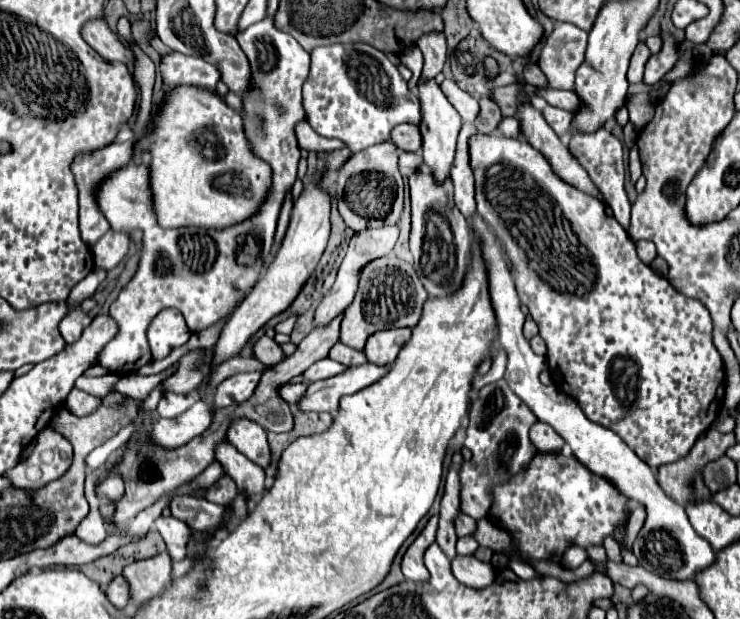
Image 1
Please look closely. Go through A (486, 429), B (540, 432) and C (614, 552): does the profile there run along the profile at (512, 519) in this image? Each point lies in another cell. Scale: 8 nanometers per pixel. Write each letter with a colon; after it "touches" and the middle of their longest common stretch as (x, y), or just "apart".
A: touches (505, 481)
B: touches (551, 451)
C: touches (605, 538)

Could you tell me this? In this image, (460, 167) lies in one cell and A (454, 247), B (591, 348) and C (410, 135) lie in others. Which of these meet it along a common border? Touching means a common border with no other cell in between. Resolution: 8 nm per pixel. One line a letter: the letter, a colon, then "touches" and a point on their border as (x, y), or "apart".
A: touches (455, 201)
B: touches (472, 173)
C: apart

